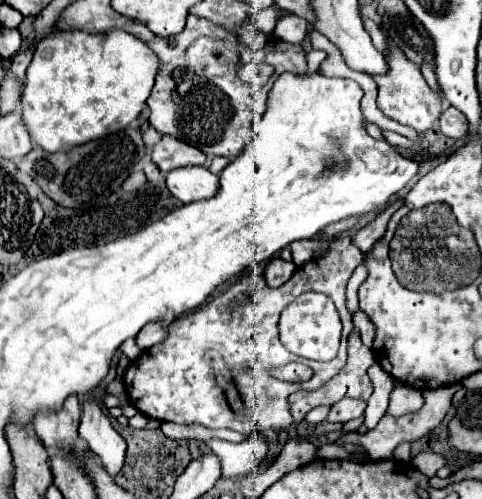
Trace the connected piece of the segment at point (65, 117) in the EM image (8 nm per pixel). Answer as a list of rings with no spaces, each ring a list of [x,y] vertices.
[[[77,29],[69,31],[53,31],[43,37],[33,53],[33,61],[27,67],[27,79],[23,89],[23,121],[27,125],[33,141],[45,151],[67,151],[73,145],[81,145],[101,135],[117,133],[125,129],[143,109],[151,87],[155,83],[155,75],[159,69],[157,55],[141,43],[141,39],[111,29],[105,33],[85,33]]]

